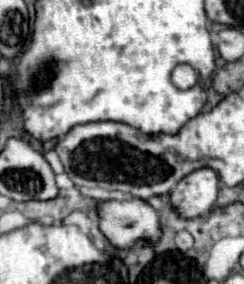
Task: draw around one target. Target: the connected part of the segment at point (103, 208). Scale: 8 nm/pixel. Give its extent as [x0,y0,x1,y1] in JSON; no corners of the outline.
[96,197,162,249]

